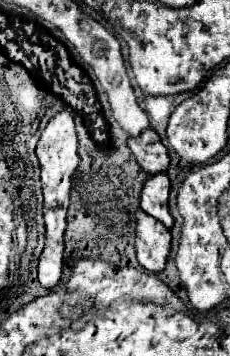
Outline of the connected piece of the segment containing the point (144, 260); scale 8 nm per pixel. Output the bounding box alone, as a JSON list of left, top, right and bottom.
[136,212,172,272]

